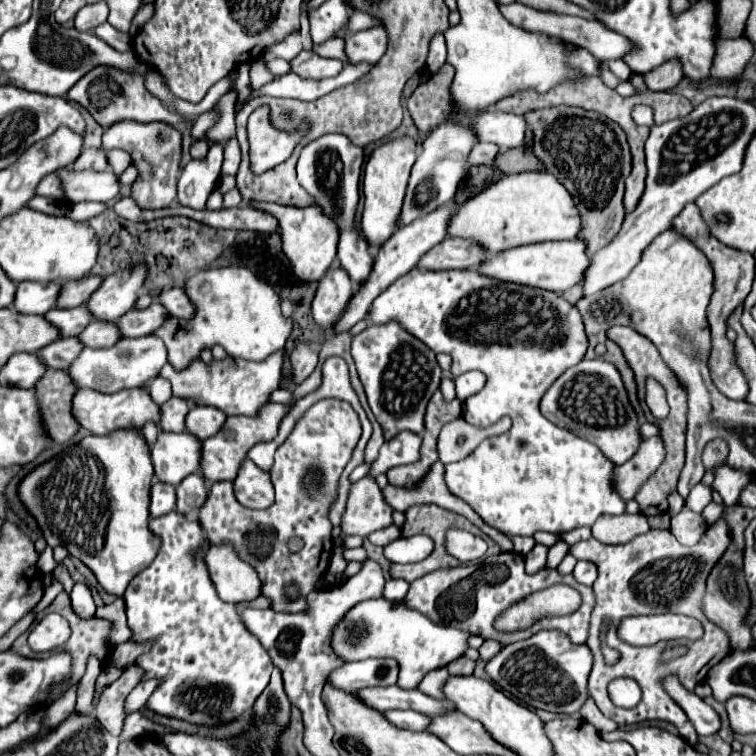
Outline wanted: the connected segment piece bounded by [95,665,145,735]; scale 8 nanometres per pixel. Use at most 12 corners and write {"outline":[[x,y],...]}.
{"outline":[[137,665],[111,683],[95,709],[107,731],[121,735],[125,699],[141,683]]}

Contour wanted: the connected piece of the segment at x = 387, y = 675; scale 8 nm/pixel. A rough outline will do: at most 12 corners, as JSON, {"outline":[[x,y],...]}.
{"outline":[[395,659],[345,663],[329,673],[343,691],[397,685]]}

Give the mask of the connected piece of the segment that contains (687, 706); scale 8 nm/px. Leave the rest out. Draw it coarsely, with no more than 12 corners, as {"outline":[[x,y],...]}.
{"outline":[[675,675],[661,679],[699,737],[715,735],[719,715]]}

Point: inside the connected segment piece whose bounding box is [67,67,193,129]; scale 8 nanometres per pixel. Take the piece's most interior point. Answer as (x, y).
(111, 96)

